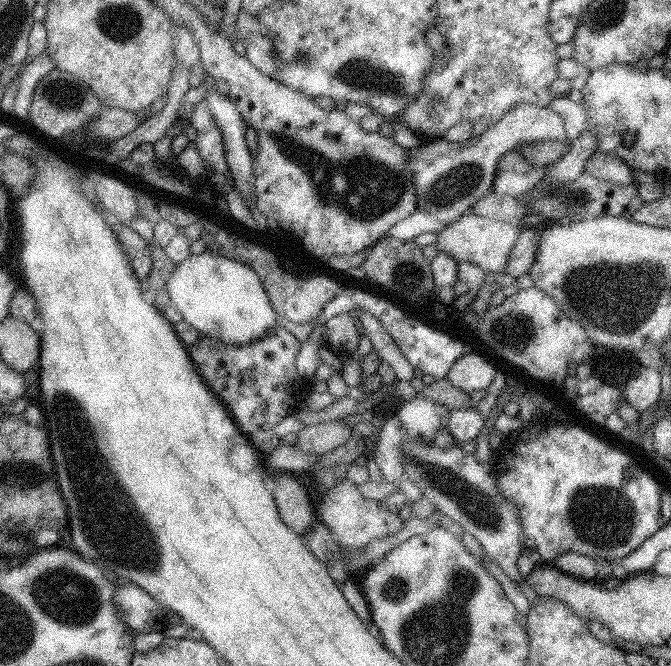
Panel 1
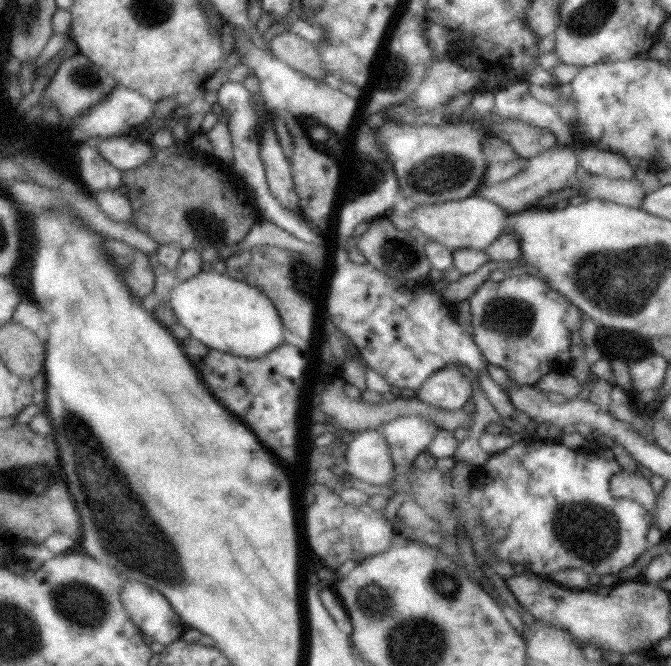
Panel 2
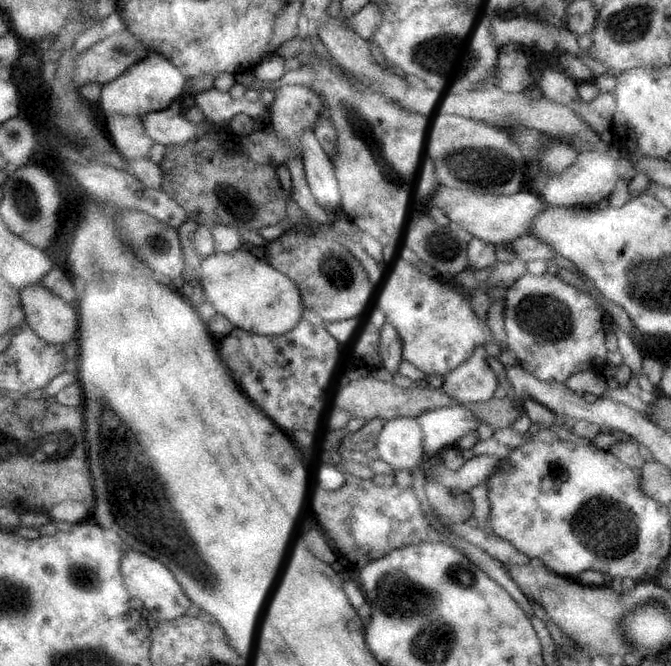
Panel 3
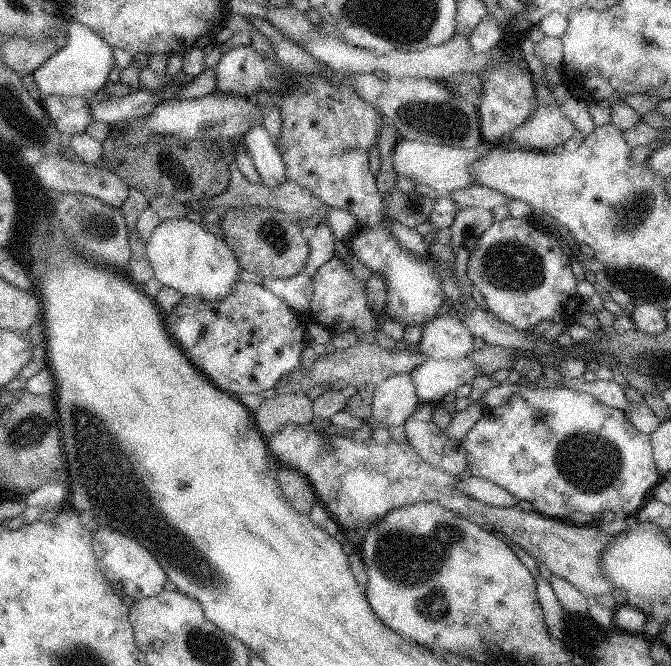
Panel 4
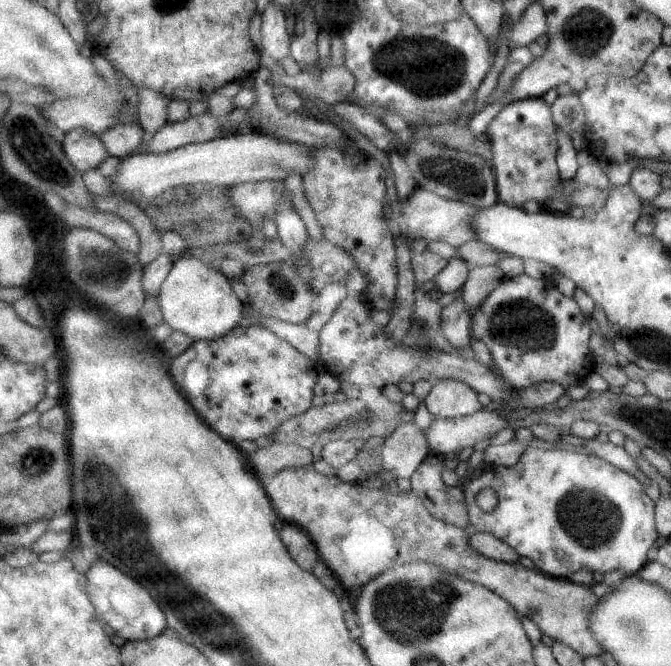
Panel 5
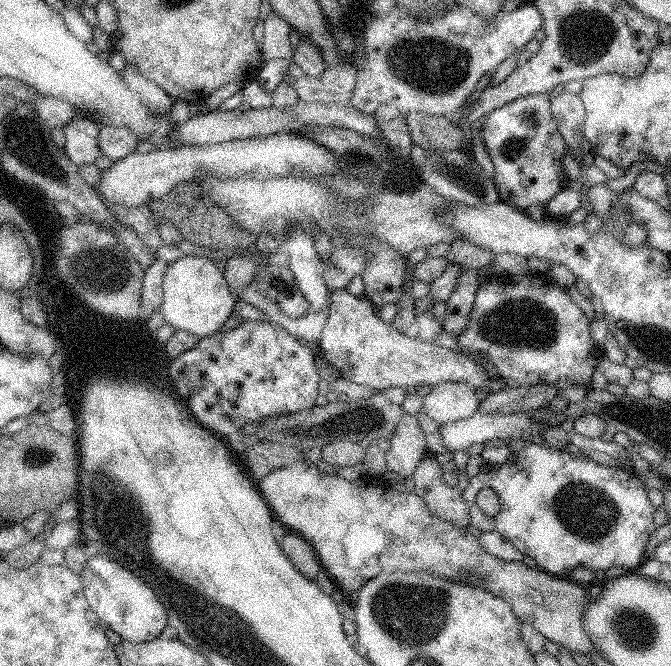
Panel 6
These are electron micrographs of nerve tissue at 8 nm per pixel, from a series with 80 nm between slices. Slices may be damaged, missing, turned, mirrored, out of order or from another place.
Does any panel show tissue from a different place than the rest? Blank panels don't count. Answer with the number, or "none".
none

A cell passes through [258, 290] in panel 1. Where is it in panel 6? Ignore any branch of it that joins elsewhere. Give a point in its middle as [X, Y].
[196, 298]

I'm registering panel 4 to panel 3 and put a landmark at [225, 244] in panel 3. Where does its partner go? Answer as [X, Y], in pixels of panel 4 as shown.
[168, 218]

